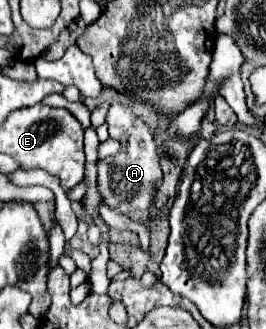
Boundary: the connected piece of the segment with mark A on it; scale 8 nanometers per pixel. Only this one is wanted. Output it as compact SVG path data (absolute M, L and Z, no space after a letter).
M112 104L106 114L106 124L108 124L108 134L110 138L120 142L120 152L98 160L98 192L102 196L102 202L120 214L126 216L140 216L148 212L154 196L152 188L156 188L156 180L162 180L162 170L158 164L158 154L156 154L156 144L152 140L152 134L148 126L136 118L130 108L122 104Z

